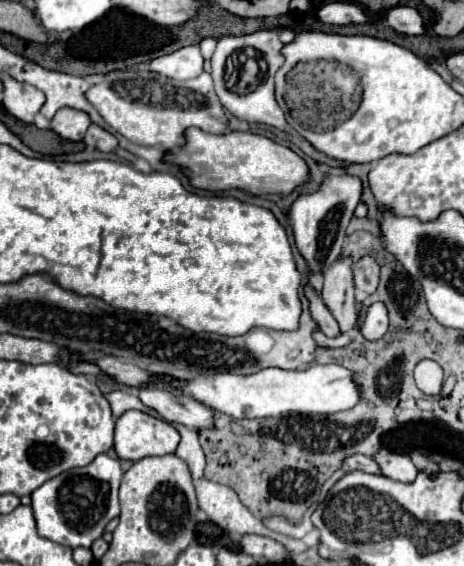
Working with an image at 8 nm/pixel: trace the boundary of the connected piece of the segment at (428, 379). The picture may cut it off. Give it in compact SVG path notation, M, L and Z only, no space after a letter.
M420 361L420 365L416 365L414 369L414 377L416 377L416 385L424 395L438 395L443 385L443 370L434 361Z

